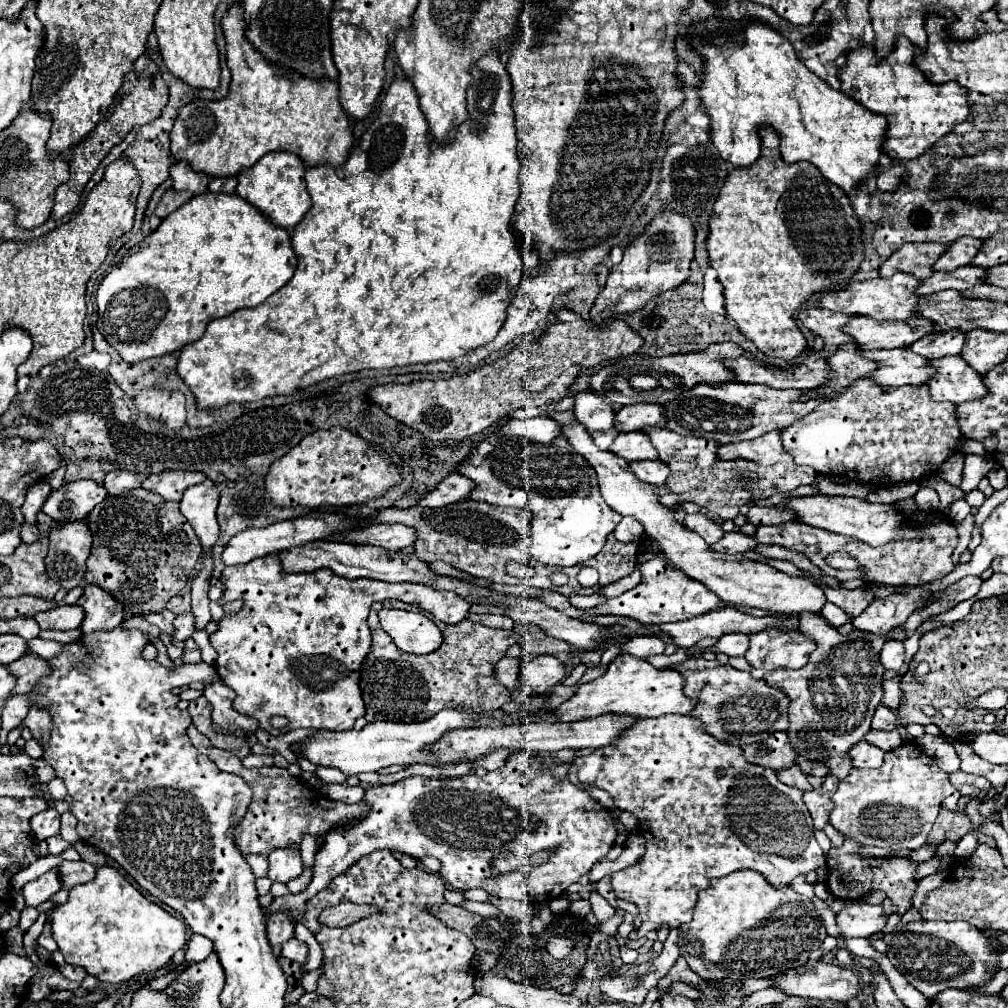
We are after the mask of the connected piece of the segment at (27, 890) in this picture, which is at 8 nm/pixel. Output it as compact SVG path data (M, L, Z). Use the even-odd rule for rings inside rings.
M57 869L47 871L45 875L41 875L39 879L27 883L23 887L23 895L25 895L25 905L27 907L37 907L43 901L51 899L51 895L55 895L61 889L61 877Z

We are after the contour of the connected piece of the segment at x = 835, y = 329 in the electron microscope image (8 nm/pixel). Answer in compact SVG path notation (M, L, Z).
M803 309L797 313L797 319L801 319L801 323L815 335L825 339L823 345L823 355L829 357L835 353L835 349L843 343L849 343L851 339L847 339L847 335L843 335L841 327L843 323L847 323L847 315L839 315L827 309Z

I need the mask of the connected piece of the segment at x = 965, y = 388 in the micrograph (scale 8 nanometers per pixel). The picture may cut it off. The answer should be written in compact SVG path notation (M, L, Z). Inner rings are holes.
M959 355L929 359L929 367L933 367L935 373L925 381L925 385L929 387L931 399L935 401L963 403L979 399L987 393L987 389L983 389L983 377L975 369L967 367Z

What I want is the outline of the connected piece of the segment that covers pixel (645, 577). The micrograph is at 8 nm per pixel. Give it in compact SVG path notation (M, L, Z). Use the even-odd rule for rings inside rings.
M653 557L651 561L641 565L641 583L613 599L607 599L605 603L583 611L585 617L597 617L597 615L615 615L615 617L629 617L635 621L641 621L645 625L661 625L671 621L685 621L693 619L695 615L703 615L711 611L711 607L719 607L721 599L709 591L703 583L689 579L681 571L671 569L661 557Z

